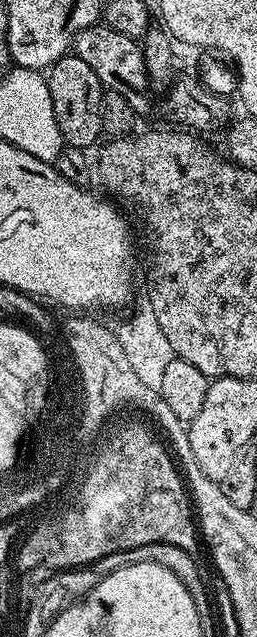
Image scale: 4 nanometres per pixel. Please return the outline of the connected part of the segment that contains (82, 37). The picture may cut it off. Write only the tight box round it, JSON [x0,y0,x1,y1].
[72,25,151,113]

